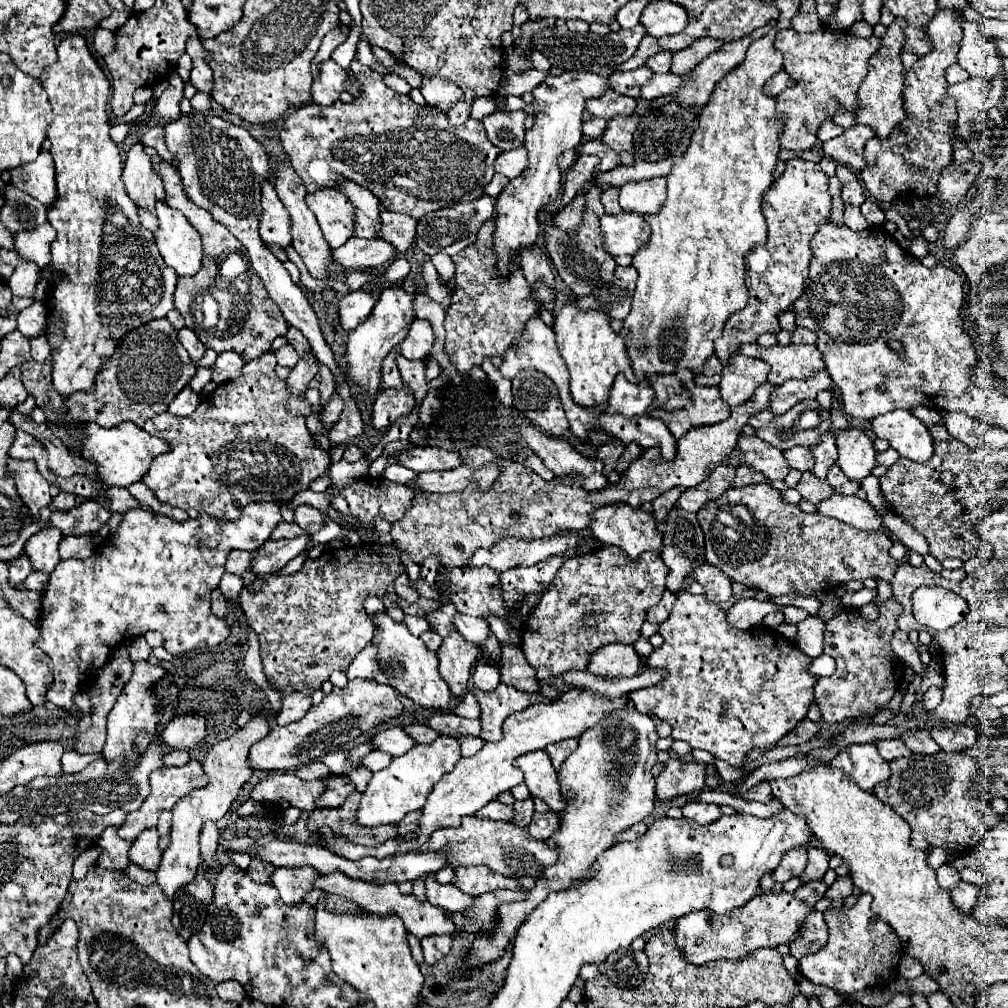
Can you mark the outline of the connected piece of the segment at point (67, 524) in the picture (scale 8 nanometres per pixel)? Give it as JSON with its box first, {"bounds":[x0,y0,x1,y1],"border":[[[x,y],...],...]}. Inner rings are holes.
{"bounds":[46,499,110,535],"border":[[[84,499],[82,505],[70,511],[54,511],[46,523],[46,527],[56,527],[62,535],[86,535],[96,533],[108,519],[110,511],[104,509],[94,499]]]}

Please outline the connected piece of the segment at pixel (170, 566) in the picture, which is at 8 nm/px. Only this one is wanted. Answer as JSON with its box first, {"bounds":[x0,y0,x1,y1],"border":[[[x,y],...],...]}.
{"bounds":[36,503,282,719],"border":[[[248,503],[240,517],[234,521],[216,519],[208,513],[200,513],[196,519],[174,521],[168,515],[148,511],[144,507],[130,509],[122,515],[116,533],[106,539],[90,559],[66,559],[56,565],[50,575],[48,589],[42,593],[40,611],[40,641],[36,645],[50,655],[54,663],[54,675],[60,675],[60,687],[56,687],[56,707],[68,711],[74,719],[82,719],[82,711],[74,703],[74,695],[88,681],[90,671],[98,671],[112,649],[126,637],[140,637],[146,631],[158,631],[164,637],[164,649],[170,655],[180,655],[200,647],[214,647],[228,639],[230,627],[226,619],[212,615],[210,593],[218,587],[224,573],[226,557],[232,549],[256,551],[282,521],[278,503]]]}

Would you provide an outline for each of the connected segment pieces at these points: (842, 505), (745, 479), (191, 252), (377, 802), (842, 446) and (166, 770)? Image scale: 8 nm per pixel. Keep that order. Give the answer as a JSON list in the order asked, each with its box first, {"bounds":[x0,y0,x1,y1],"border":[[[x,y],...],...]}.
[{"bounds":[816,493,882,531],"border":[[[834,493],[828,499],[816,503],[816,513],[844,521],[862,531],[882,531],[882,515],[868,501],[858,497]]]},{"bounds":[732,467,766,487],"border":[[[738,467],[732,487],[742,487],[742,485],[752,485],[752,483],[764,483],[766,479],[762,475],[756,475],[756,471],[748,471],[748,467]]]},{"bounds":[156,201,202,275],"border":[[[156,201],[158,231],[156,245],[164,261],[182,275],[196,275],[202,261],[202,239],[198,231],[188,223],[180,211],[168,207],[164,201]]]},{"bounds":[358,735,460,827],"border":[[[440,735],[434,743],[428,745],[414,745],[408,753],[394,757],[386,769],[374,773],[366,793],[362,795],[358,823],[364,827],[390,825],[402,821],[406,813],[422,809],[434,785],[442,779],[444,773],[452,771],[458,759],[460,759],[460,741],[448,735]]]},{"bounds":[836,425,876,481],"border":[[[848,425],[844,431],[836,433],[836,447],[838,465],[848,479],[862,481],[866,475],[870,475],[872,467],[876,465],[876,449],[868,435]]]},{"bounds":[118,759,208,841],"border":[[[190,759],[186,765],[182,767],[160,767],[156,769],[152,775],[150,775],[150,787],[152,787],[152,793],[148,795],[148,799],[144,801],[144,805],[134,811],[134,813],[128,813],[126,817],[126,823],[118,829],[118,835],[126,841],[134,841],[144,829],[150,829],[150,827],[156,827],[158,823],[158,815],[164,811],[164,809],[172,809],[176,805],[178,799],[182,799],[184,795],[188,795],[190,791],[194,789],[200,789],[208,785],[208,777],[204,775],[204,769],[202,769],[202,763],[198,759]]]}]

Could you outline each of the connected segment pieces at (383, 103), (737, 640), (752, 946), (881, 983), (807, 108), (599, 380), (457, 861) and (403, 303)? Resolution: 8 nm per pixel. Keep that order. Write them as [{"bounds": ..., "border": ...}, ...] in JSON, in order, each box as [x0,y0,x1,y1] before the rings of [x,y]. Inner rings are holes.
[{"bounds":[280,59,500,219],"border":[[[356,59],[350,69],[364,87],[350,103],[336,101],[330,107],[306,103],[286,117],[280,131],[282,147],[296,173],[302,177],[308,193],[320,187],[336,187],[336,179],[342,175],[344,179],[352,179],[358,185],[368,187],[368,191],[380,199],[384,209],[406,213],[414,219],[438,211],[440,207],[452,207],[484,195],[484,187],[494,175],[494,159],[500,155],[500,149],[488,141],[482,121],[470,119],[468,123],[456,127],[448,123],[444,111],[420,107],[410,99],[410,95],[400,95],[388,89],[384,85],[384,75],[372,71]]]},{"bounds":[630,591,818,767],"border":[[[680,591],[670,617],[660,627],[660,635],[664,637],[664,643],[652,651],[646,663],[658,669],[668,669],[668,677],[652,687],[636,689],[630,693],[630,699],[640,713],[668,721],[674,739],[686,741],[692,749],[704,749],[714,757],[728,761],[732,767],[742,767],[744,757],[752,749],[760,747],[768,751],[776,747],[784,735],[806,719],[818,677],[808,673],[808,655],[804,655],[794,641],[784,639],[776,629],[760,625],[740,631],[726,623],[724,611],[718,609],[716,603],[708,601],[704,595]]]},{"bounds":[674,881,826,965],"border":[[[822,881],[804,883],[794,893],[766,891],[756,893],[744,907],[728,911],[724,915],[712,915],[710,911],[696,911],[684,915],[674,925],[674,943],[692,965],[706,965],[718,959],[742,959],[744,955],[760,947],[778,947],[790,943],[798,935],[798,927],[808,913],[814,911],[814,903],[824,897],[826,885]]]},{"bounds":[798,893,902,997],"border":[[[862,893],[852,907],[826,909],[824,921],[830,933],[826,947],[798,961],[798,967],[806,979],[850,997],[862,989],[886,987],[896,977],[898,961],[902,957],[900,939],[888,923],[870,911],[870,905],[866,905],[866,893]]]},{"bounds":[776,27,880,151],"border":[[[822,27],[816,33],[796,33],[794,29],[786,29],[780,31],[776,37],[776,49],[782,51],[784,55],[784,69],[786,73],[796,79],[796,87],[780,93],[776,97],[776,109],[778,113],[782,113],[786,117],[786,131],[780,137],[780,149],[790,149],[790,151],[808,151],[814,147],[816,143],[816,131],[820,127],[820,123],[826,119],[828,115],[834,115],[838,105],[842,105],[846,111],[852,111],[852,103],[856,103],[856,91],[862,83],[862,79],[866,77],[866,69],[868,69],[868,59],[870,55],[876,53],[876,49],[880,49],[880,39],[876,41],[876,37],[856,37],[850,31],[828,31],[828,27]]]},{"bounds":[554,301,636,407],"border":[[[576,301],[564,305],[554,319],[554,333],[558,351],[570,371],[570,397],[582,407],[596,407],[608,401],[608,393],[618,373],[624,373],[630,383],[636,381],[630,359],[626,355],[622,335],[616,335],[610,327],[610,319],[600,311],[578,311]]]},{"bounds":[418,817,556,889],"border":[[[464,817],[460,827],[436,829],[418,851],[446,853],[446,865],[452,869],[468,867],[468,865],[486,865],[492,871],[516,879],[522,889],[532,889],[536,879],[540,877],[538,871],[552,865],[556,859],[552,847],[546,847],[546,843],[538,839],[532,839],[532,835],[528,835],[526,829],[512,827],[512,823],[504,823],[504,821],[484,821],[476,817]]]},{"bounds":[346,283,414,401],"border":[[[394,283],[394,285],[390,285],[390,287],[386,287],[382,291],[382,295],[380,295],[378,303],[374,305],[370,317],[364,323],[360,323],[356,329],[350,331],[346,361],[348,361],[350,379],[364,393],[364,395],[358,397],[360,401],[376,397],[378,385],[380,385],[380,377],[382,377],[382,373],[380,373],[382,361],[394,347],[398,347],[398,343],[408,333],[408,327],[410,327],[412,321],[414,321],[414,293],[406,291],[402,287],[402,283]]]}]

